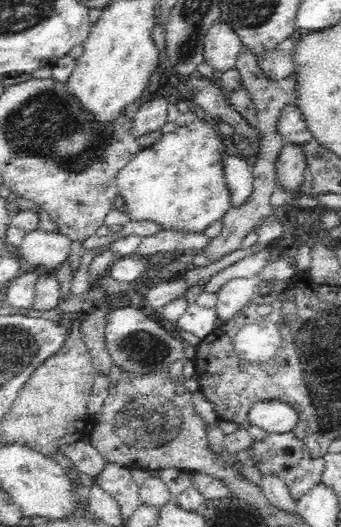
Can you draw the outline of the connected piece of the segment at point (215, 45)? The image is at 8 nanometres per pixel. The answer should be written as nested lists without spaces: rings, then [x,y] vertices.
[[[215,22],[204,40],[204,59],[217,74],[236,65],[237,55],[243,47],[238,34],[223,22]]]

